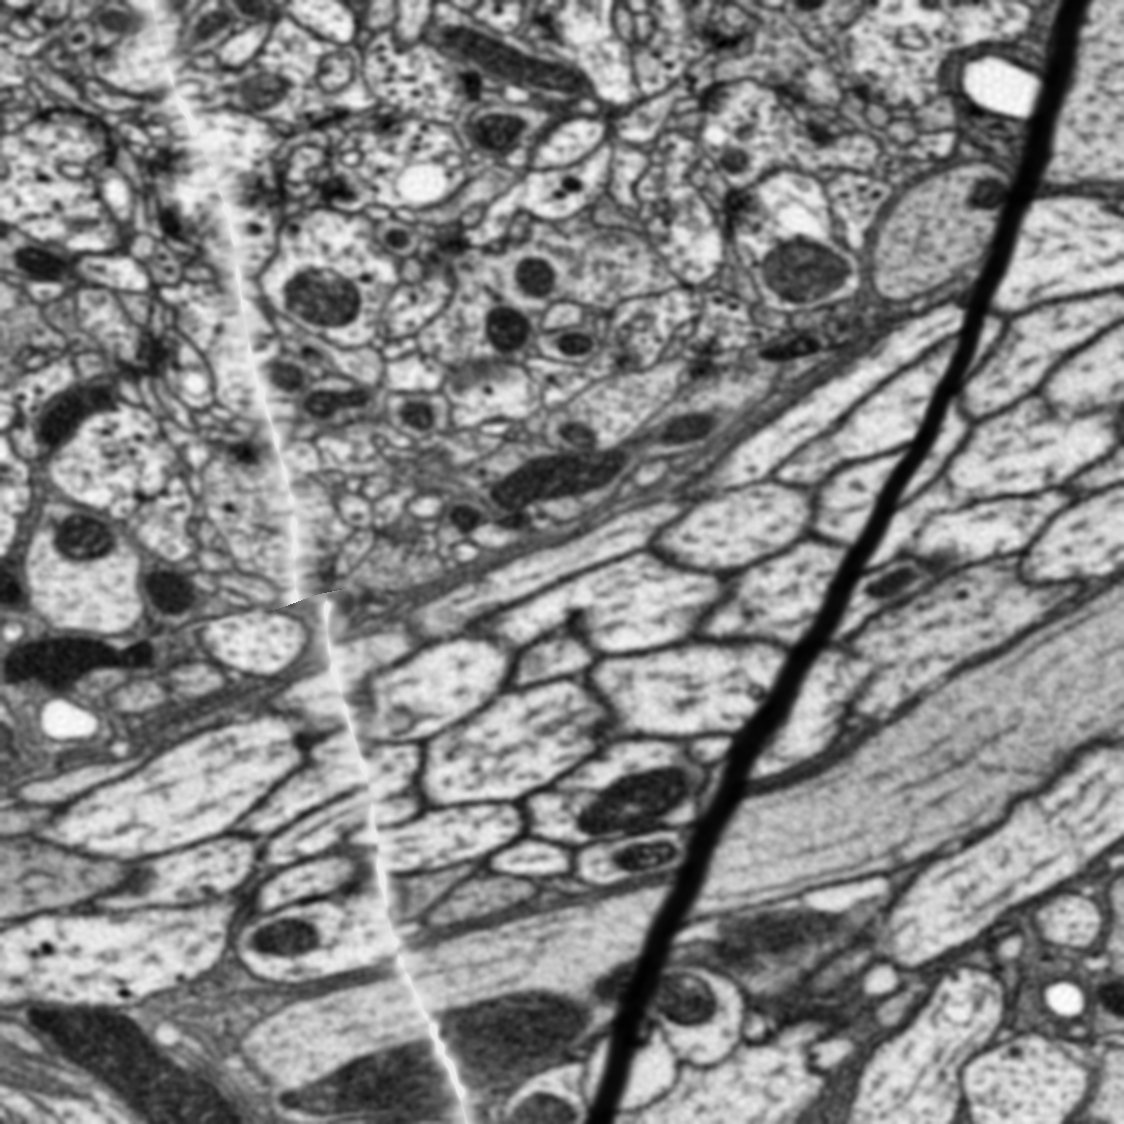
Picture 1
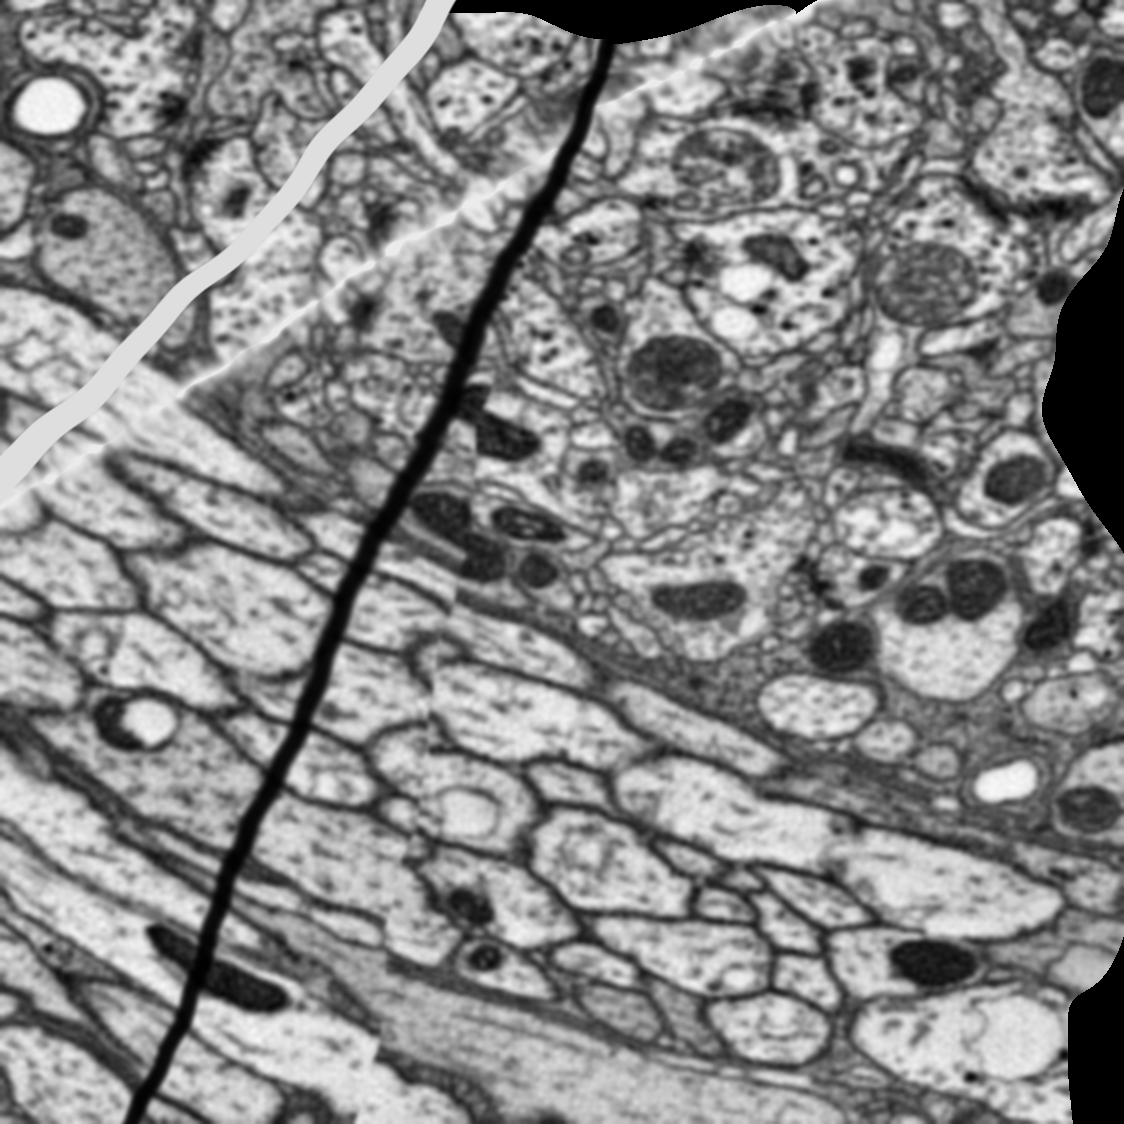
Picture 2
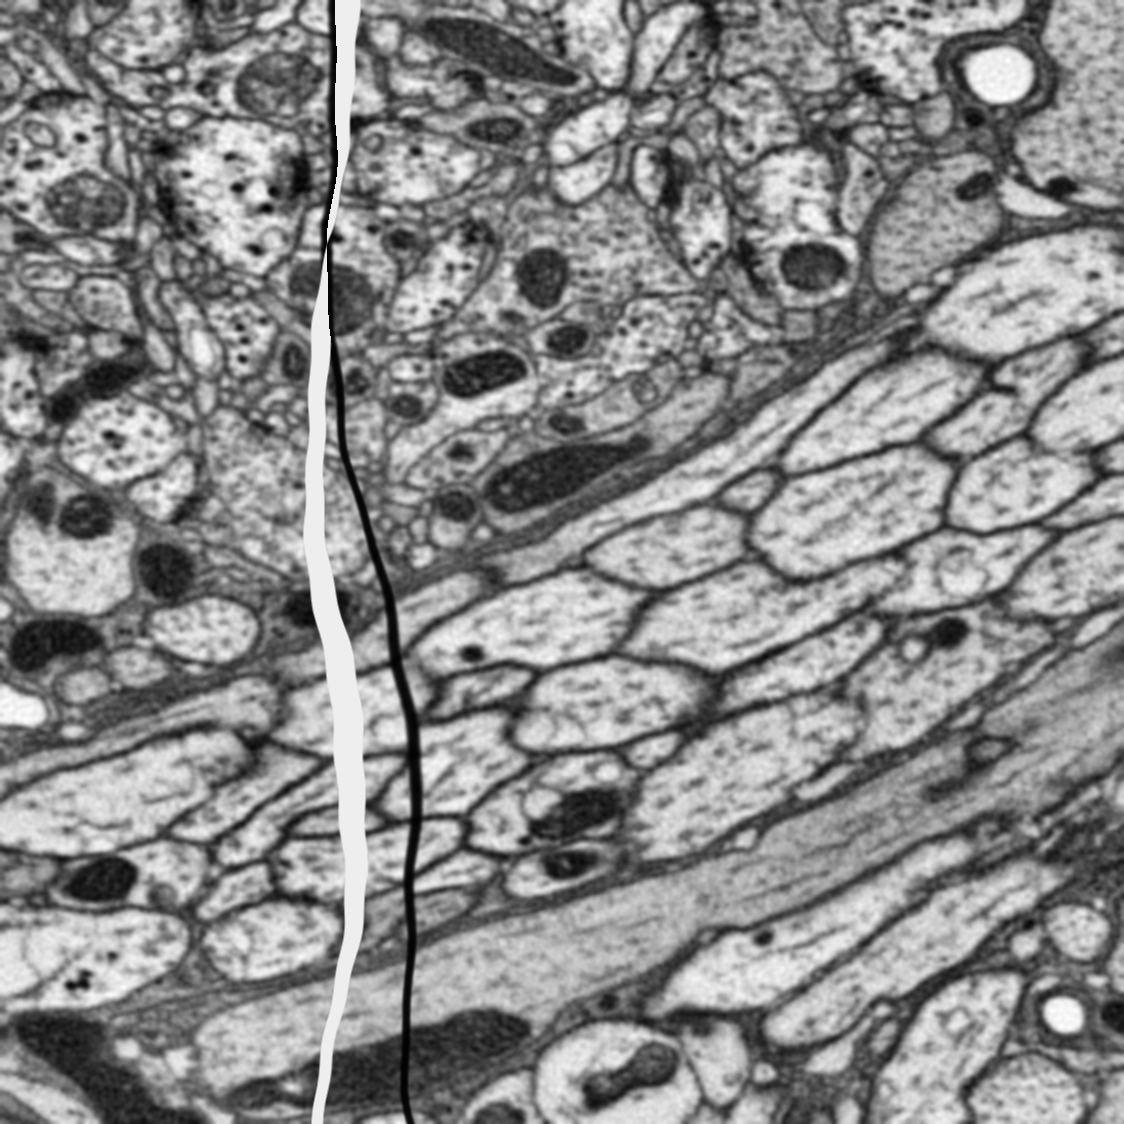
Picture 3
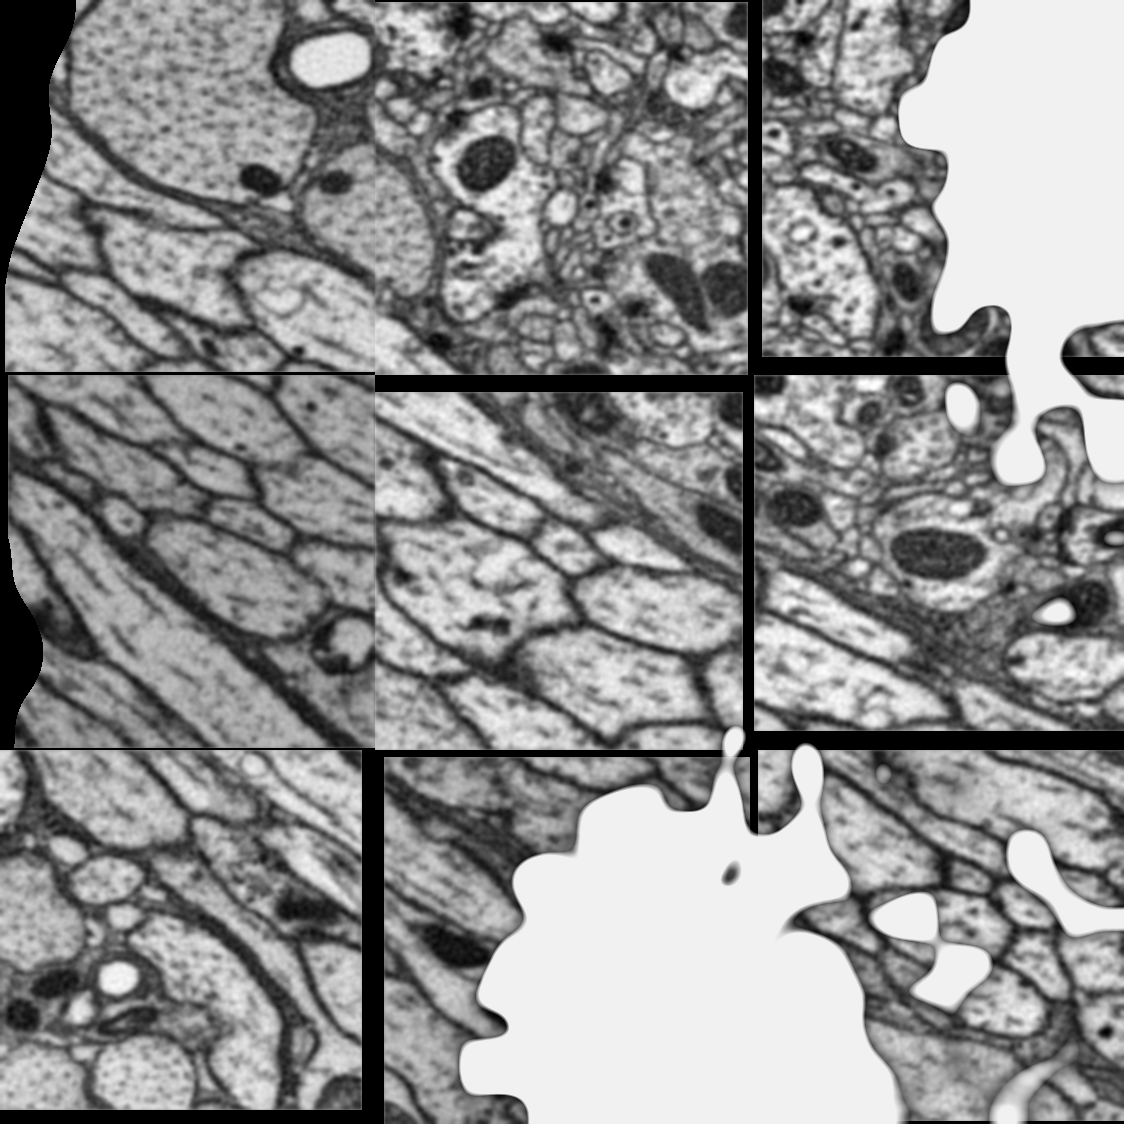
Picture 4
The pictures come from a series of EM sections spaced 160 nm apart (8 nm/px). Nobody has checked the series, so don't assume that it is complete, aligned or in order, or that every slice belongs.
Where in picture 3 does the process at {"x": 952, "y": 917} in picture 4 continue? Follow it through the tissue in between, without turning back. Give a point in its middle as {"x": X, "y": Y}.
{"x": 333, "y": 855}

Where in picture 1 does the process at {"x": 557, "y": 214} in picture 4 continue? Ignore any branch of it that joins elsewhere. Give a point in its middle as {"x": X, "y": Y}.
{"x": 684, "y": 232}

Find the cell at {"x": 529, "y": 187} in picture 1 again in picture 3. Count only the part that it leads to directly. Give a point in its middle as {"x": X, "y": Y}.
{"x": 576, "y": 183}

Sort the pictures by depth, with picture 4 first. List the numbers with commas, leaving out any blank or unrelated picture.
4, 2, 3, 1

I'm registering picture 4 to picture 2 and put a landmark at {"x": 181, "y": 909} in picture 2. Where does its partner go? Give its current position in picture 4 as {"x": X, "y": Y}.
{"x": 341, "y": 820}

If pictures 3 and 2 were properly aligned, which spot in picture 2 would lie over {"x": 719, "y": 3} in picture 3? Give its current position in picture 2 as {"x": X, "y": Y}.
{"x": 312, "y": 42}

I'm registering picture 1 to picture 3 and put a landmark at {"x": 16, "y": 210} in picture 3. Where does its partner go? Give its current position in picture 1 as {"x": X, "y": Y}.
{"x": 11, "y": 226}

